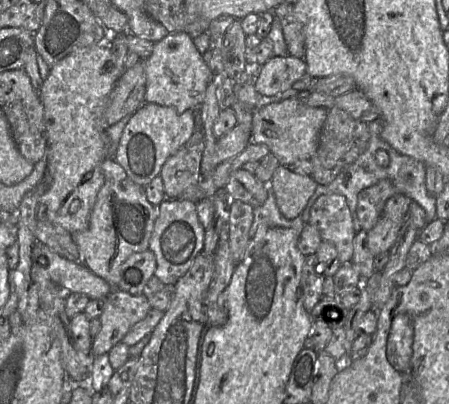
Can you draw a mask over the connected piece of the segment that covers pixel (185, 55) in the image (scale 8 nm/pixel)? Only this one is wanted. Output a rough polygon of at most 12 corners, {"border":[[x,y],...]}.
{"border":[[186,32],[145,59],[145,102],[197,109],[211,71]]}

